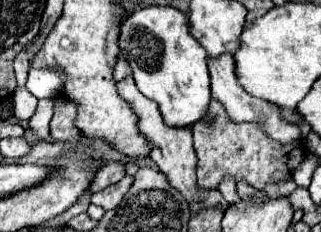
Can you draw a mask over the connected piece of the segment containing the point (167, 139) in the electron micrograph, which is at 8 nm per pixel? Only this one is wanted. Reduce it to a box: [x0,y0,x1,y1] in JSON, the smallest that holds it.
[117,76,199,204]

